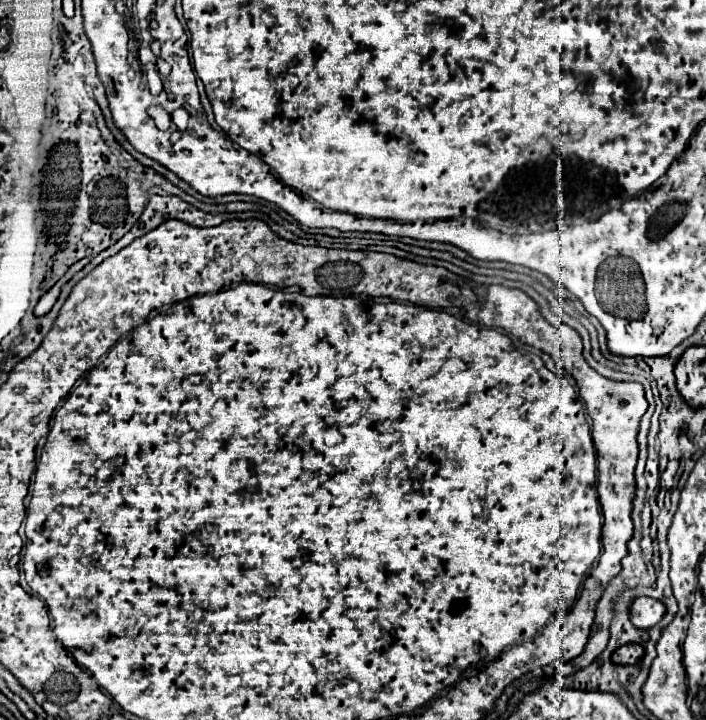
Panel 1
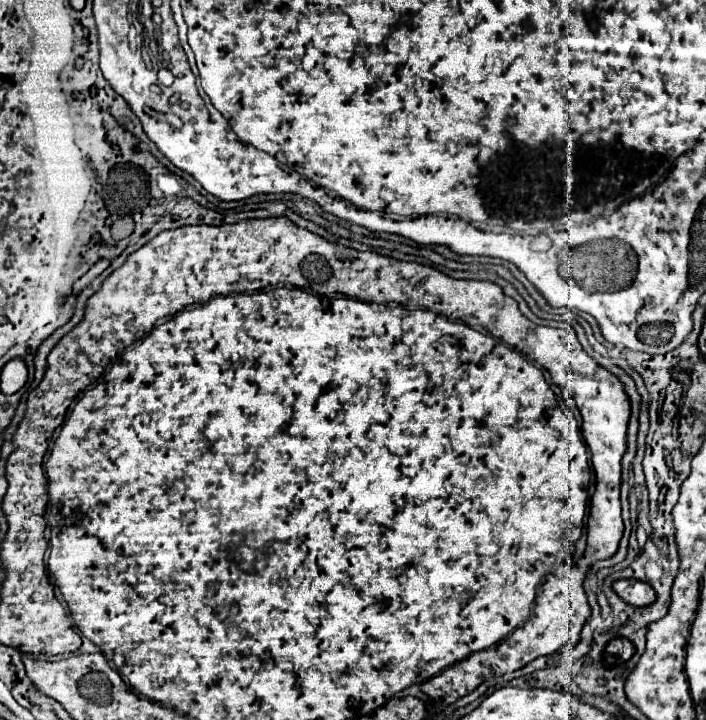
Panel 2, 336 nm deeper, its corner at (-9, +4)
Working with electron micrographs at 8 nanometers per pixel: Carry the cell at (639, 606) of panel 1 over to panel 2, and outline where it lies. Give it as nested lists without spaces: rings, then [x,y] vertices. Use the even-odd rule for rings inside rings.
[[[619,579],[613,583],[613,591],[629,605],[649,605],[653,603],[655,597],[655,591],[649,583],[645,581],[631,581],[631,579]]]

